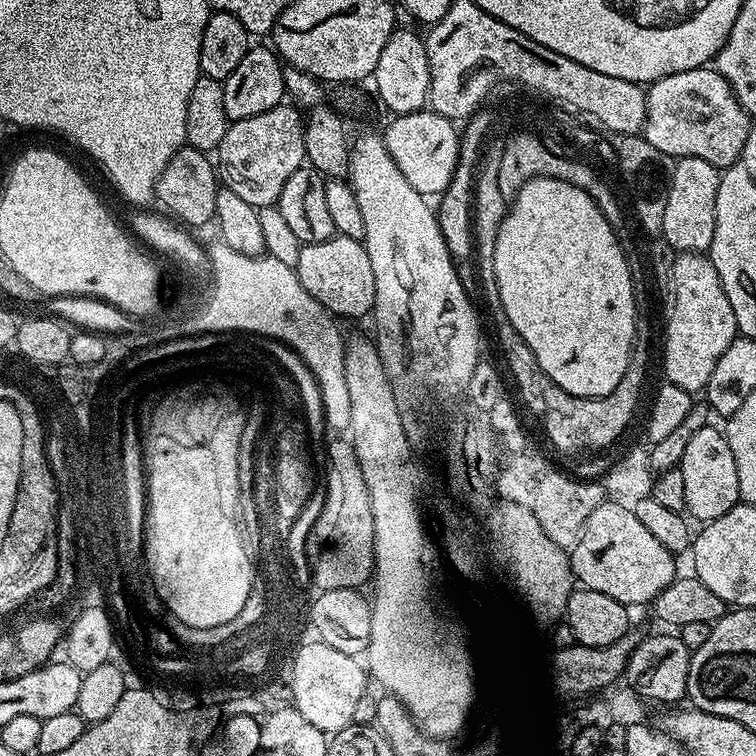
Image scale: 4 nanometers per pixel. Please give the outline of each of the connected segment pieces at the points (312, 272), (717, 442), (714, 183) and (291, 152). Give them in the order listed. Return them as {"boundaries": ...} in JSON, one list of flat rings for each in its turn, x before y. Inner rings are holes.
{"boundaries":[[[339,234,325,240,305,244,294,259,296,276,307,292,333,317,365,316,374,306,374,266,370,266,370,254,363,243]],[[709,426,698,430,698,434,690,438,690,443,686,446,686,454,682,454,678,467,686,486,684,502,687,511,689,513,692,511,700,522,722,518,726,510,741,503,738,462,734,450,730,448,727,435,721,429,719,432,715,426]],[[681,156,675,161,675,168,667,181,669,198,666,201,666,214,662,239,677,253,707,253,714,242,714,202,718,202,718,186,721,169,715,168,702,158]],[[281,102,266,114,254,114,254,118,242,118,229,123,226,138,218,149,218,172,223,183,238,194,250,206,267,210,275,205,282,194,282,186,294,170,305,163,304,116,299,107]]]}

